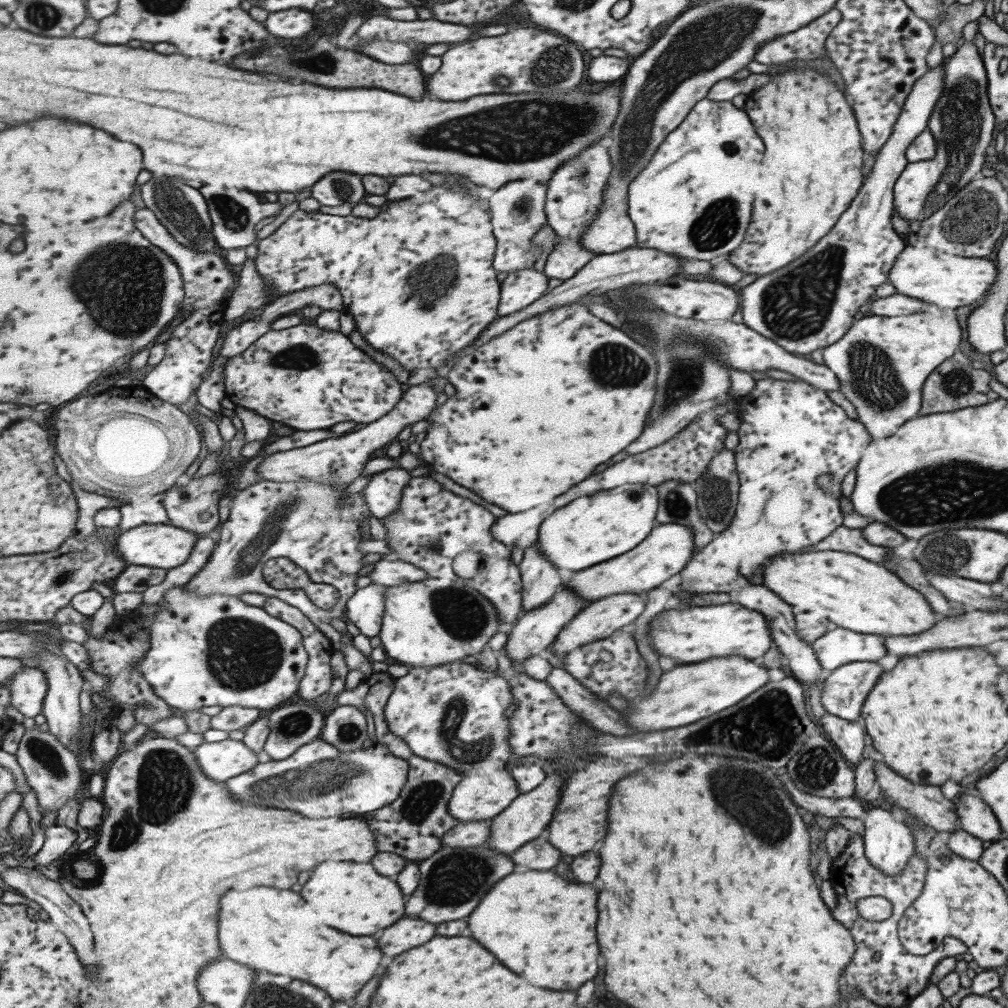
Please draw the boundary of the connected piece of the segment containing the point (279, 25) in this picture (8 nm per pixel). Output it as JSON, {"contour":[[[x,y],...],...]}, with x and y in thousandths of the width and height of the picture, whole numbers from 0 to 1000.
{"contour":[[[300,9],[269,13],[262,24],[267,32],[281,40],[302,37],[313,26],[309,12]]]}

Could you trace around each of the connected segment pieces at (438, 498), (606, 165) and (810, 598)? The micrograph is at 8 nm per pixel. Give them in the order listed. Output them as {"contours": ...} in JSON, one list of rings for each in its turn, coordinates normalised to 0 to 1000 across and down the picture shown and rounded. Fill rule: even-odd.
{"contours":[[[[419,471],[404,480],[396,504],[378,519],[384,528],[382,536],[390,555],[412,560],[422,564],[425,571],[430,573],[445,574],[445,579],[471,582],[473,587],[488,595],[496,608],[496,617],[504,625],[518,608],[520,586],[516,561],[507,557],[507,544],[488,531],[493,516],[493,512],[487,510],[481,502],[453,492],[451,488],[441,486],[430,474]],[[462,546],[477,550],[481,563],[475,567],[475,571],[460,576],[452,570],[450,558]]],[[[594,139],[572,159],[566,159],[564,163],[557,165],[553,175],[545,181],[545,196],[542,200],[545,223],[549,230],[556,236],[552,242],[551,250],[544,254],[540,265],[540,271],[545,276],[554,276],[559,279],[567,277],[583,260],[590,256],[591,252],[584,250],[581,244],[577,244],[576,237],[579,230],[588,222],[595,213],[597,202],[603,187],[604,178],[607,177],[608,160],[604,147]]],[[[797,546],[769,552],[755,563],[757,581],[788,606],[810,608],[827,621],[852,629],[907,630],[926,621],[931,611],[922,598],[876,560],[829,546]]]]}

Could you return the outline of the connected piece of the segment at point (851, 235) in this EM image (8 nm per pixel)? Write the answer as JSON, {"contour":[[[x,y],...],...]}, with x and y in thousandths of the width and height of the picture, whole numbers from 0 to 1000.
{"contour":[[[933,62],[928,67],[920,68],[919,72],[906,82],[884,133],[868,154],[862,174],[855,181],[842,204],[832,213],[826,226],[811,238],[809,244],[803,246],[797,254],[787,257],[782,263],[763,272],[752,274],[744,282],[732,287],[733,297],[735,297],[735,317],[741,325],[766,337],[771,343],[788,352],[804,351],[811,345],[817,346],[832,337],[848,317],[846,313],[851,309],[851,305],[858,302],[860,298],[864,298],[868,285],[872,285],[879,279],[887,258],[898,246],[898,240],[886,229],[882,219],[886,206],[886,184],[896,166],[901,162],[897,154],[898,146],[912,131],[919,128],[920,119],[926,111],[929,97],[935,88],[936,64],[937,62]]]}

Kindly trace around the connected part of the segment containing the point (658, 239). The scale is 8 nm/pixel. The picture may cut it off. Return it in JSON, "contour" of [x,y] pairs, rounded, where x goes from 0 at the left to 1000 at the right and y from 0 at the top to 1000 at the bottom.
{"contour":[[[695,98],[691,101],[682,117],[670,130],[660,135],[651,147],[634,179],[626,183],[623,210],[631,222],[634,245],[656,248],[676,257],[701,259],[717,256],[731,246],[739,234],[745,212],[745,196],[741,190],[741,183],[749,177],[753,169],[757,155],[755,141],[753,134],[747,131],[741,113],[736,108],[725,105],[724,100]]]}

